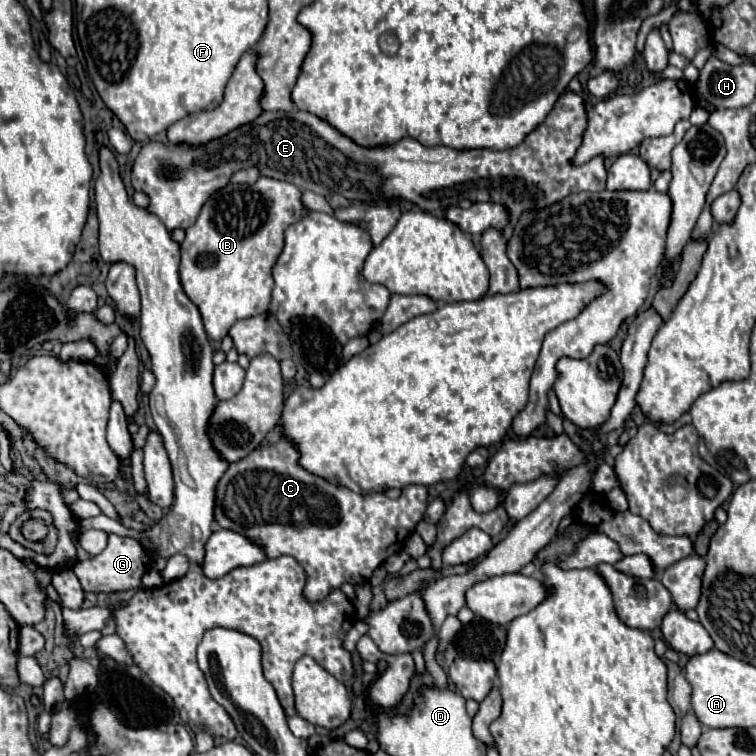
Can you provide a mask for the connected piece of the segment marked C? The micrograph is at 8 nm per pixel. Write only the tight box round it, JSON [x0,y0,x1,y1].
[214,436,428,602]

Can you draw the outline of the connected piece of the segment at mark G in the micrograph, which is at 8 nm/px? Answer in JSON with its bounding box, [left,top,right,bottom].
[72,534,152,592]

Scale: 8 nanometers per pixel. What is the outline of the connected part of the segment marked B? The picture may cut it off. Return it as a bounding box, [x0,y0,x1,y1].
[180,176,308,340]

